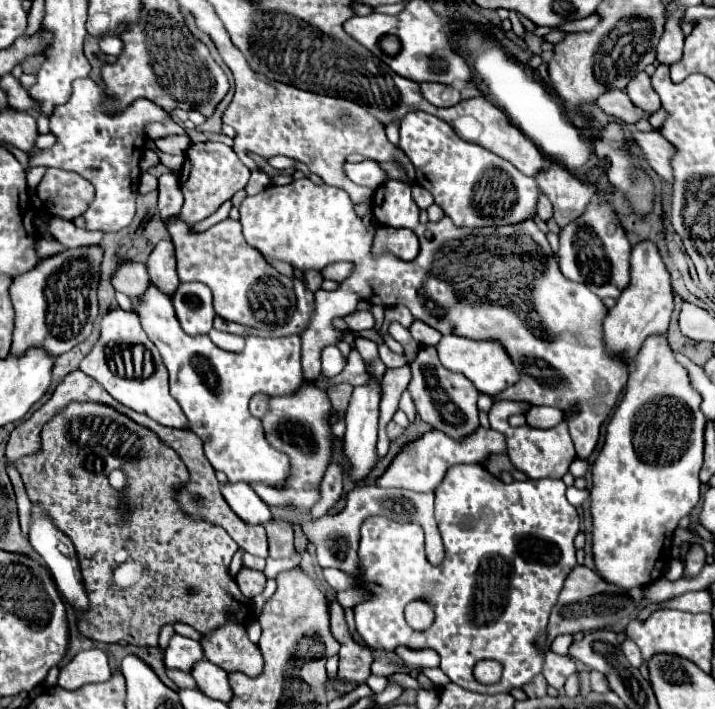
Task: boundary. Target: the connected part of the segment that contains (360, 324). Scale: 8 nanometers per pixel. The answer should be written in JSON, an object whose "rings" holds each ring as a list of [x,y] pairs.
{"rings":[[[355,311],[347,317],[343,317],[351,331],[363,331],[363,329],[373,329],[375,327],[375,317],[371,311]]]}

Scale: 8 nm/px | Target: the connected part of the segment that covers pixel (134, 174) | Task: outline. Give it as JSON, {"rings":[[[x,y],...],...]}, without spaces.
{"rings":[[[77,79],[73,81],[73,93],[67,105],[59,105],[55,113],[49,119],[51,133],[57,137],[57,143],[51,149],[45,151],[35,151],[29,155],[29,167],[57,167],[65,171],[79,173],[85,177],[93,187],[95,187],[95,199],[85,211],[85,229],[87,231],[103,231],[103,233],[113,233],[123,227],[127,227],[133,221],[135,215],[135,199],[139,195],[139,159],[145,149],[145,123],[147,121],[163,121],[167,115],[163,115],[163,109],[157,109],[157,105],[151,105],[151,101],[139,99],[135,105],[129,105],[123,113],[115,117],[107,117],[99,109],[99,101],[103,101],[103,87],[93,83],[91,79]]]}

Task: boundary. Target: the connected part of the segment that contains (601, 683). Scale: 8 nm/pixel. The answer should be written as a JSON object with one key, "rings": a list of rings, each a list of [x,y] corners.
{"rings":[[[591,671],[589,677],[591,677],[591,689],[593,691],[597,691],[597,693],[607,693],[610,690],[607,679],[605,679],[601,673]]]}

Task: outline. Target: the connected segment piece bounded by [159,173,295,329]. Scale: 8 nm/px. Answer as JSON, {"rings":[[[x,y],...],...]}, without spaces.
{"rings":[[[173,173],[159,177],[159,215],[165,221],[173,237],[173,245],[177,249],[179,279],[205,283],[213,291],[215,313],[225,321],[255,329],[263,323],[281,325],[281,319],[287,319],[287,311],[291,313],[295,309],[295,293],[291,279],[273,269],[261,257],[261,253],[245,241],[239,221],[225,219],[213,225],[207,233],[191,233],[189,227],[177,217],[183,205],[180,186]]]}

